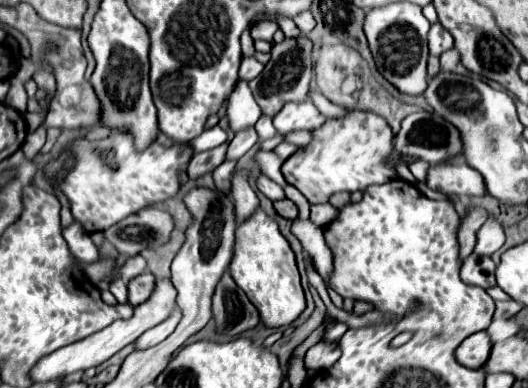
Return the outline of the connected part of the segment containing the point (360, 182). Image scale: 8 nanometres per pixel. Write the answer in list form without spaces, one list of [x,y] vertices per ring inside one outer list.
[[[350,111],[348,115],[340,117],[340,119],[326,119],[324,125],[320,129],[310,131],[312,139],[308,145],[298,147],[296,153],[292,157],[288,157],[282,165],[282,175],[286,179],[288,185],[296,187],[310,203],[326,203],[328,197],[332,193],[338,191],[362,191],[368,185],[374,183],[388,183],[392,179],[398,179],[396,169],[386,161],[388,155],[392,153],[392,129],[388,127],[388,123],[374,113],[368,111]]]

